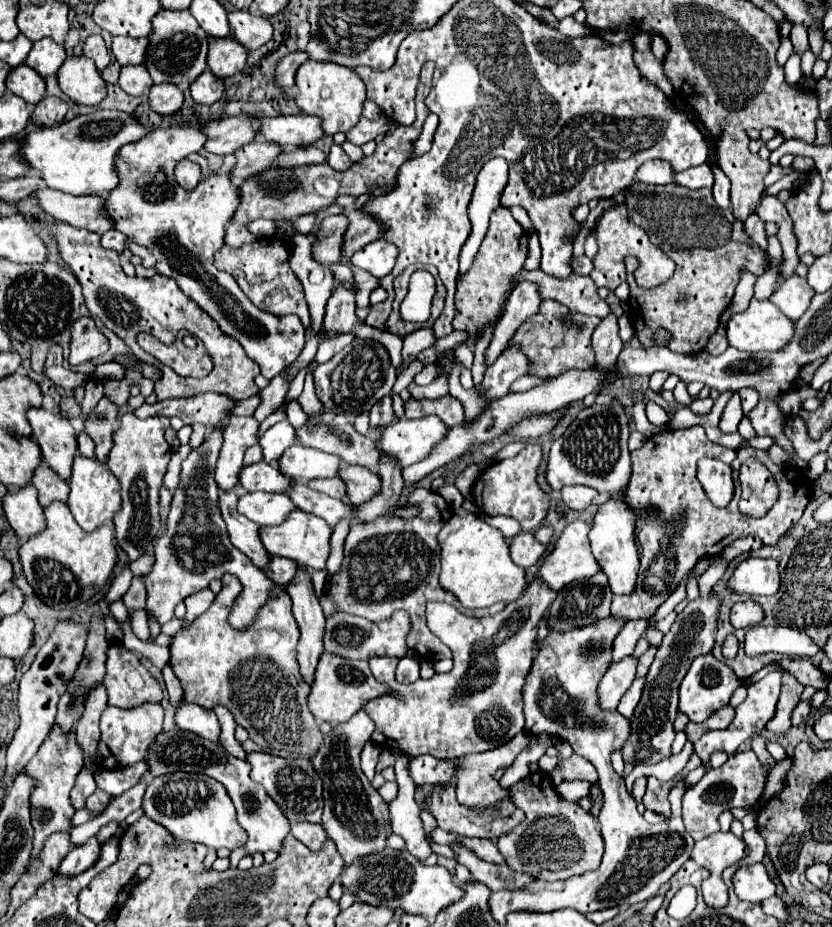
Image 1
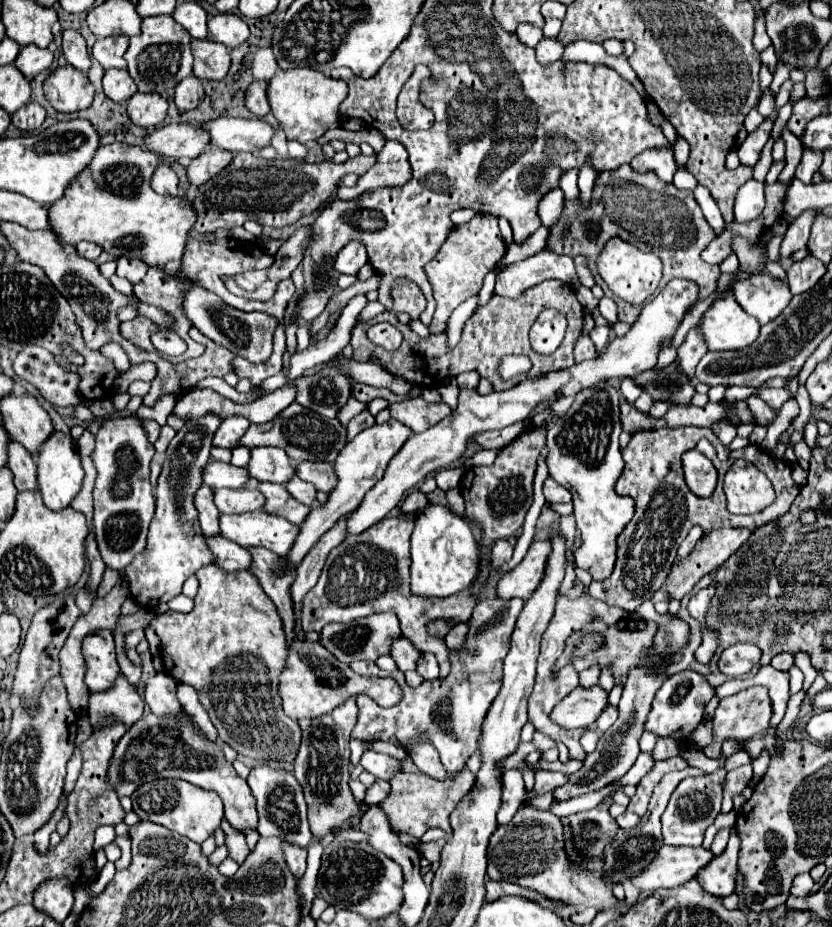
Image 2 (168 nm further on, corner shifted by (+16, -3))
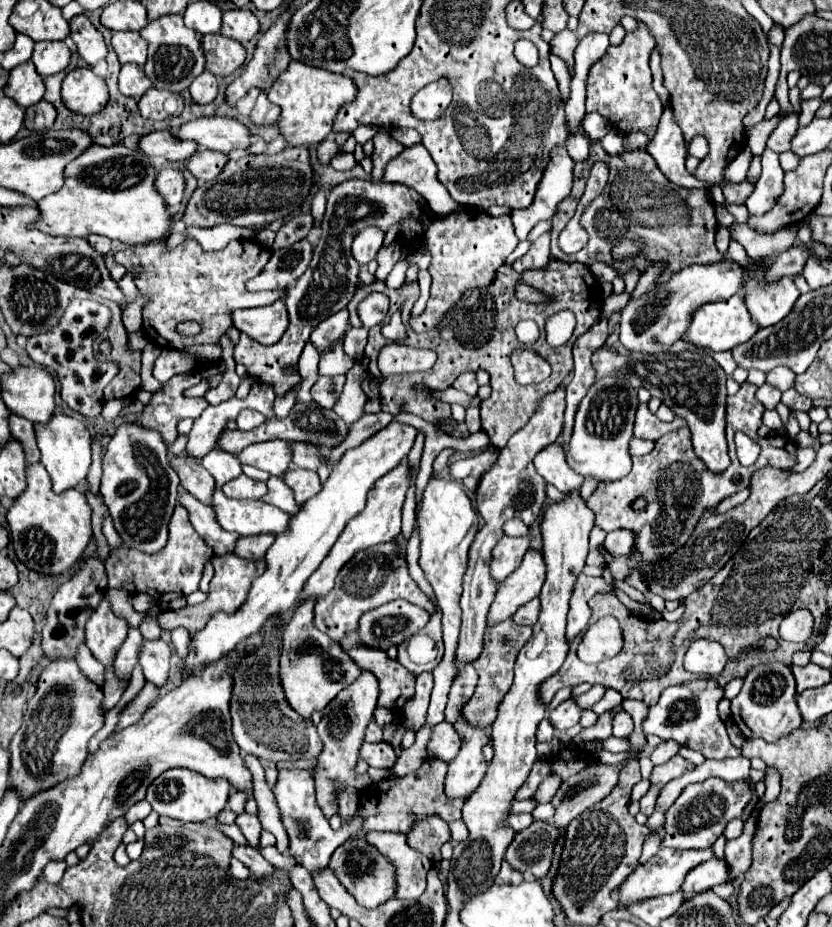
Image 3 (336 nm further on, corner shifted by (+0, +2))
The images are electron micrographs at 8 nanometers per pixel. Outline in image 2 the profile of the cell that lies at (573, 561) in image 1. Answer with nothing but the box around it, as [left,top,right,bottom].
[496,542,550,600]

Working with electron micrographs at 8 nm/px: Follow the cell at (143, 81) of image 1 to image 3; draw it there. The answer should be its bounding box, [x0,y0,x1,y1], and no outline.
[118,63,152,99]

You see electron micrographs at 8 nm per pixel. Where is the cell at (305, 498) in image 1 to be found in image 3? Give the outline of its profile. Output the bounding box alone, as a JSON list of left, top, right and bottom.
[264,477,300,515]

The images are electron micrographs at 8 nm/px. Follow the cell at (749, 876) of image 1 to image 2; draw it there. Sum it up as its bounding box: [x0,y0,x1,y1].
[696,832,738,896]

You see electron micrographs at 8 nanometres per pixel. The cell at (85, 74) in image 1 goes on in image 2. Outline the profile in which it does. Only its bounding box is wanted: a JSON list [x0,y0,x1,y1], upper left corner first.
[44,66,94,114]

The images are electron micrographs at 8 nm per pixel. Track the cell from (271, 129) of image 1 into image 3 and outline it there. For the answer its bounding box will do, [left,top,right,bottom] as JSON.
[178,117,250,153]

